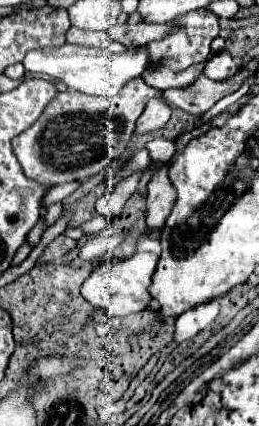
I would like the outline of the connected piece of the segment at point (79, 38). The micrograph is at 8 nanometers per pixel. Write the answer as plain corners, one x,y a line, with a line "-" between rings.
70,27
66,33
66,43
70,45
84,45
84,47
108,47
110,37
104,31
82,31
76,27

